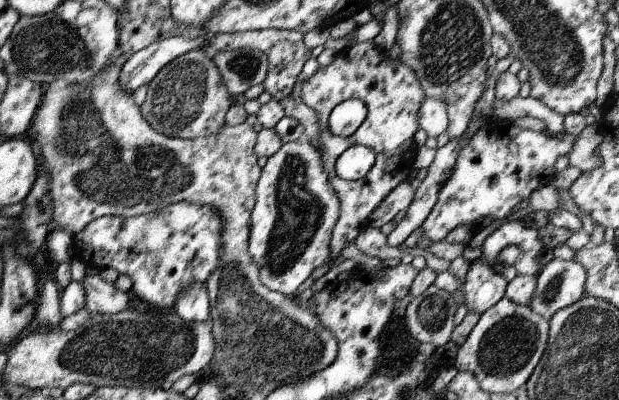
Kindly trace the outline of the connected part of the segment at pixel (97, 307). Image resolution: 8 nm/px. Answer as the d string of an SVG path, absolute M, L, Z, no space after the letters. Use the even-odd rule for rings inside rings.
M86 275L82 281L86 291L86 309L96 315L116 315L128 309L132 293L122 293L114 283L104 281L100 275Z

